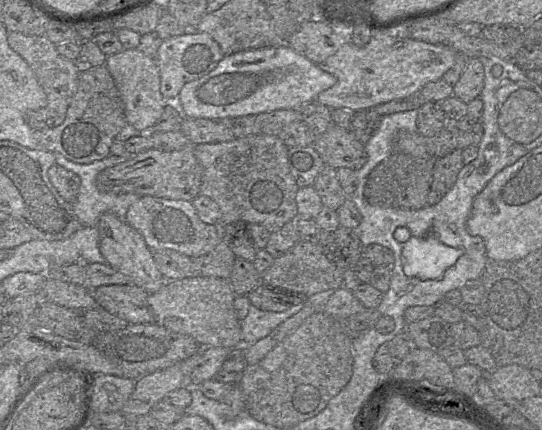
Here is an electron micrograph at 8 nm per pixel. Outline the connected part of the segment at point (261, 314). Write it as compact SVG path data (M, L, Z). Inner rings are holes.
M250 305L247 316L240 321L242 345L251 345L268 336L281 323L298 313L303 305L282 312L263 311Z

